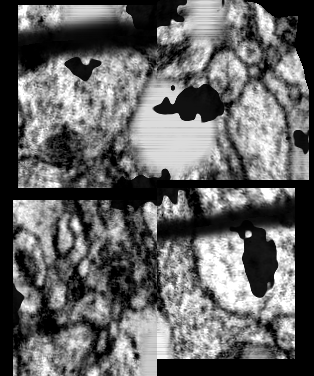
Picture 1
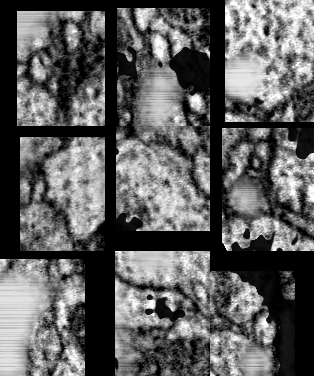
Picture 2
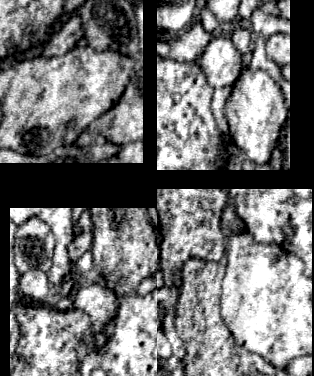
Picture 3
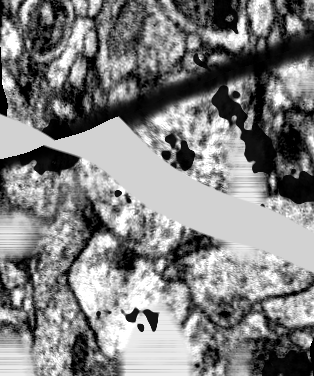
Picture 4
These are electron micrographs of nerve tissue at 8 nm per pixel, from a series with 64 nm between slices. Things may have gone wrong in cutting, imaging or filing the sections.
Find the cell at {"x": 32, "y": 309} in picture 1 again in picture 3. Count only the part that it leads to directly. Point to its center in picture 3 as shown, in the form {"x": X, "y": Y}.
{"x": 33, "y": 285}

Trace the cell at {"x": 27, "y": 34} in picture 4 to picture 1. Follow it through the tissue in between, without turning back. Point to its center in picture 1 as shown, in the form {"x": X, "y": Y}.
{"x": 23, "y": 260}

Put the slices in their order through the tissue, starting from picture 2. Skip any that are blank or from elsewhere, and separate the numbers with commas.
2, 4, 3, 1

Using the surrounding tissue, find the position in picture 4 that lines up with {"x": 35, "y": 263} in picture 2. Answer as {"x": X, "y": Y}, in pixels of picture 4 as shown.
{"x": 48, "y": 279}

